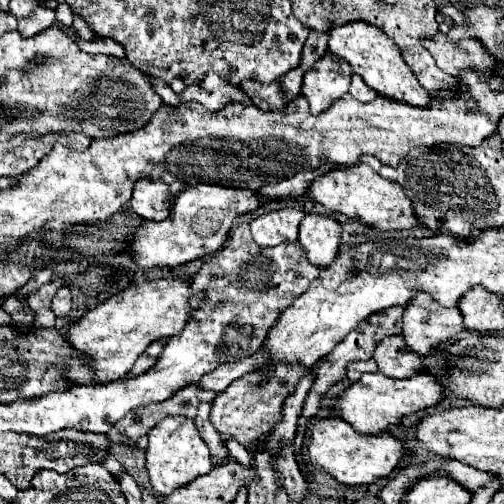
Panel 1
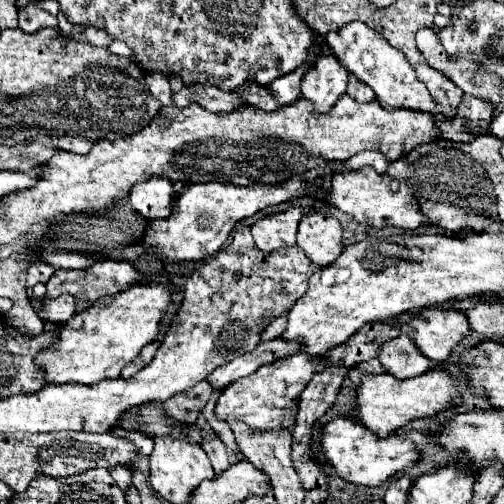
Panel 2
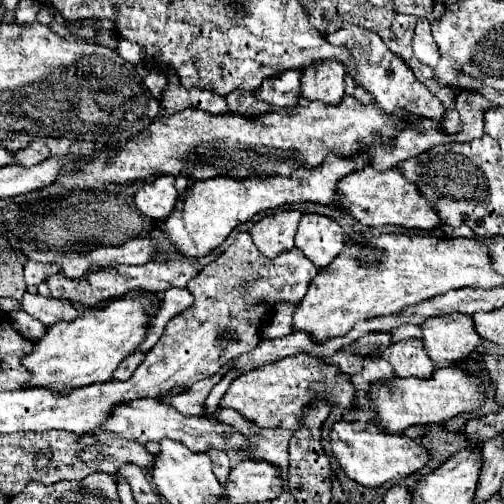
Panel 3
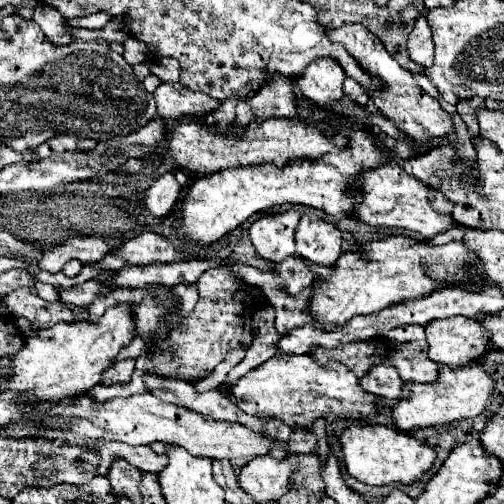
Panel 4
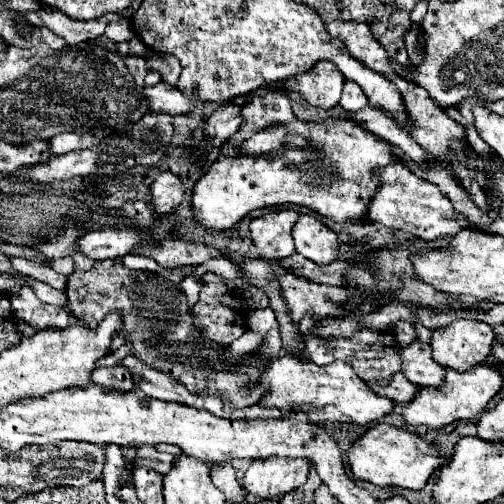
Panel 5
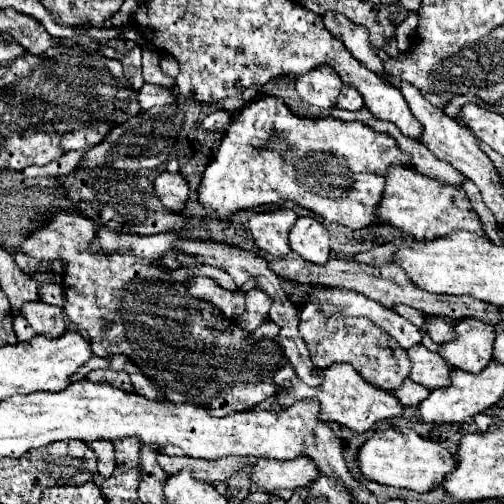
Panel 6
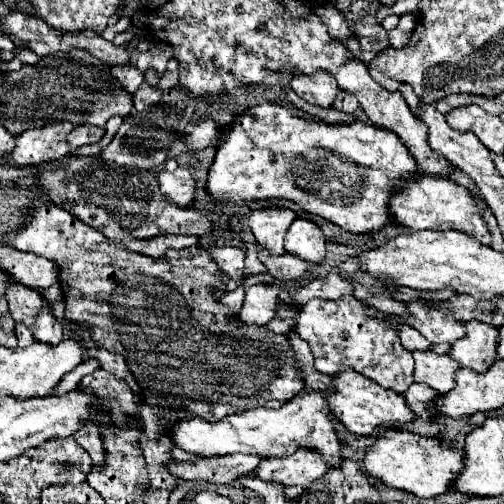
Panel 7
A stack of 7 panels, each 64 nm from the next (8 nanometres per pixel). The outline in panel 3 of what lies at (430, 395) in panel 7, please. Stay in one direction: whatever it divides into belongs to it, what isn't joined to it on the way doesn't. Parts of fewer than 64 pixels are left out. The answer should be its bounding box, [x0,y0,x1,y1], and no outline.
[352,356,395,391]

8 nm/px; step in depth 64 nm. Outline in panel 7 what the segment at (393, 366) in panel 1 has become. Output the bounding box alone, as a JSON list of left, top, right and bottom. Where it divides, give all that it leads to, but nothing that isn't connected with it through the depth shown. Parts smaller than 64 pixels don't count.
[414,352,460,394]

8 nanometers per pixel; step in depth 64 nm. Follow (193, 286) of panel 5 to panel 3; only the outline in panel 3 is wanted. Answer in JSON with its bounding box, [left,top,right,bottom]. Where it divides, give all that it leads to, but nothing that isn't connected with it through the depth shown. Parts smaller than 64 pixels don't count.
[137,288,192,353]

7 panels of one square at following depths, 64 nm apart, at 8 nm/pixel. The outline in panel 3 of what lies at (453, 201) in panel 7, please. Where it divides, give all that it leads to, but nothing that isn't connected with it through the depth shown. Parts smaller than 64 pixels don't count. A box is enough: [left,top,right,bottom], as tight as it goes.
[338,166,440,230]

